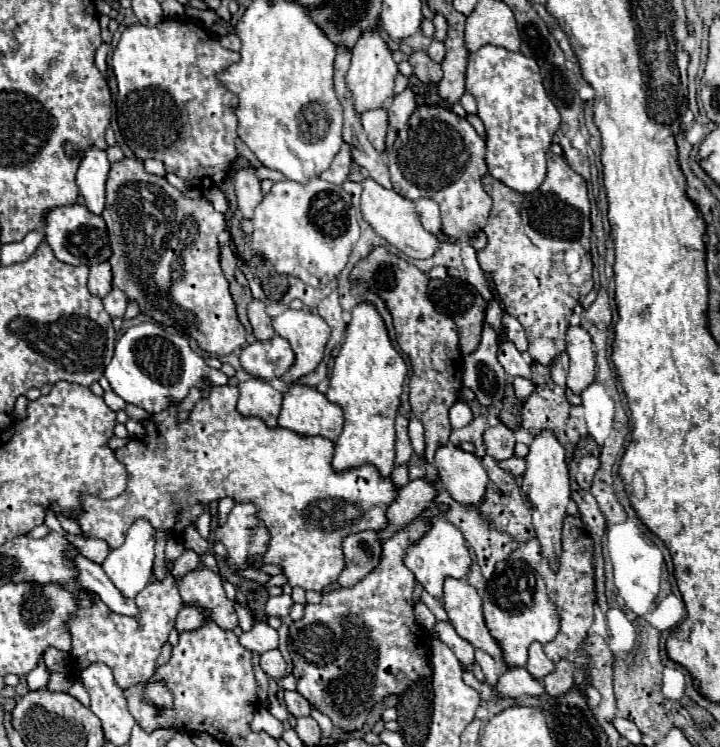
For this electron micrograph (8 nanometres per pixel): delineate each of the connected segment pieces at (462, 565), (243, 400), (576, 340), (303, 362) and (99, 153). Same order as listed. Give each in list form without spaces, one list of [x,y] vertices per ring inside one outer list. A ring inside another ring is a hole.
[[[432,508],[424,510],[422,516],[432,520],[432,528],[422,536],[422,540],[418,540],[416,544],[412,544],[406,550],[404,564],[412,570],[412,574],[424,586],[424,590],[440,600],[444,580],[446,578],[466,578],[470,572],[472,558],[470,558],[470,550],[468,550],[468,544],[464,540],[464,534],[458,528],[454,528],[450,522],[446,522],[446,518],[436,516],[436,512]]]
[[[250,378],[238,384],[240,400],[238,400],[238,412],[242,416],[258,416],[262,418],[270,428],[278,424],[278,414],[282,406],[282,392],[274,390],[268,382]]]
[[[568,326],[566,330],[566,352],[570,356],[568,388],[574,394],[582,394],[582,390],[594,382],[596,360],[592,348],[594,344],[586,328]]]
[[[288,308],[280,316],[272,320],[276,334],[286,338],[296,352],[294,366],[282,376],[284,384],[296,382],[300,376],[312,372],[322,356],[326,342],[330,338],[330,326],[322,320],[322,316],[310,310],[292,310]]]
[[[90,146],[78,166],[76,184],[86,200],[86,208],[94,214],[102,214],[104,210],[104,184],[108,178],[108,170],[110,162],[106,150]]]

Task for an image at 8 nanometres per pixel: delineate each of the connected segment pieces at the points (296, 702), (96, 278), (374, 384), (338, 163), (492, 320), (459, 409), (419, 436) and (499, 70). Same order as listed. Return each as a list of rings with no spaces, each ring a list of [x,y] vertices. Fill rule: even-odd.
[[[286,690],[284,700],[286,700],[286,708],[292,716],[296,716],[296,718],[310,716],[310,708],[312,708],[310,702],[302,694],[298,694],[296,690]]]
[[[100,262],[100,264],[90,266],[88,290],[98,298],[104,298],[112,290],[112,272],[110,272],[108,262]]]
[[[356,304],[352,308],[352,320],[346,328],[346,338],[330,374],[330,388],[326,392],[328,400],[336,402],[344,410],[344,430],[334,448],[334,470],[374,464],[382,476],[388,476],[392,472],[396,454],[394,418],[398,414],[406,374],[406,362],[394,350],[386,324],[374,304]]]
[[[344,144],[344,146],[340,148],[340,152],[336,154],[332,166],[330,166],[326,172],[322,172],[320,178],[324,178],[324,180],[328,180],[328,182],[340,186],[340,184],[348,178],[348,174],[350,174],[350,164],[352,164],[350,144]]]
[[[492,298],[488,302],[488,310],[486,310],[486,322],[496,330],[498,338],[502,338],[502,324],[500,324],[500,316],[502,316],[502,308],[500,302],[496,298]]]
[[[456,402],[452,408],[450,408],[450,422],[452,422],[452,428],[462,428],[466,426],[470,420],[472,420],[472,410],[468,408],[466,402]]]
[[[412,416],[408,430],[410,430],[410,440],[412,440],[414,452],[416,452],[422,460],[426,460],[426,458],[424,458],[424,450],[426,450],[426,444],[424,444],[424,428],[422,428],[420,420]]]
[[[482,46],[468,58],[466,90],[474,96],[486,126],[488,172],[516,192],[534,192],[546,178],[546,152],[560,126],[560,114],[542,86],[538,64],[522,52]]]

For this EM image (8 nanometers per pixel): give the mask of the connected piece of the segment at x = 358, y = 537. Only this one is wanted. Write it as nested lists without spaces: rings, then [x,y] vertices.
[[[366,530],[358,534],[350,534],[344,540],[344,556],[346,556],[346,570],[340,574],[338,584],[342,588],[350,588],[358,584],[374,566],[378,566],[382,556],[382,540],[376,530]]]

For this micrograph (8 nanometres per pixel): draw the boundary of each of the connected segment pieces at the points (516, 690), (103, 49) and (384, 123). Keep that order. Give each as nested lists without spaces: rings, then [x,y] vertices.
[[[512,666],[508,668],[498,684],[496,684],[496,690],[500,692],[502,698],[518,698],[518,696],[540,696],[540,694],[546,694],[546,688],[542,686],[542,682],[538,682],[536,678],[530,676],[530,672],[522,666]]]
[[[102,43],[96,50],[95,54],[95,64],[102,75],[106,78],[106,72],[108,70],[107,65],[107,54],[109,52],[110,46],[106,43]]]
[[[370,110],[362,114],[362,126],[368,134],[368,140],[378,152],[386,150],[386,130],[388,130],[388,116],[386,110]]]

